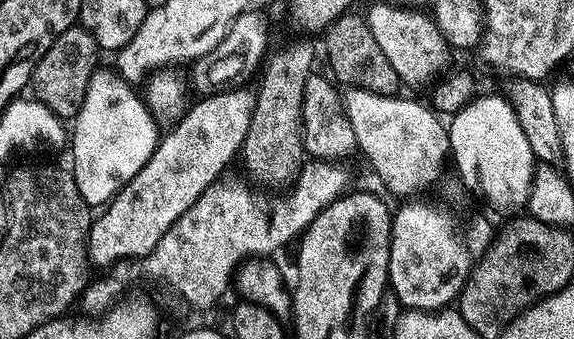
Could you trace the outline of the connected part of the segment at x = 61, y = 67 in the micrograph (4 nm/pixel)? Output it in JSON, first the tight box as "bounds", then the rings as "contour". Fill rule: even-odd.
{"bounds":[32,26,100,122],"contour":[[[75,26],[64,30],[48,50],[38,60],[32,77],[32,96],[38,100],[52,114],[63,122],[70,122],[80,114],[80,108],[84,105],[84,98],[88,92],[88,84],[99,67],[98,56],[100,49],[96,38],[88,34],[88,30],[81,26]]]}

